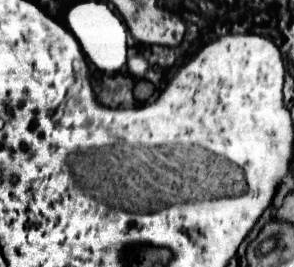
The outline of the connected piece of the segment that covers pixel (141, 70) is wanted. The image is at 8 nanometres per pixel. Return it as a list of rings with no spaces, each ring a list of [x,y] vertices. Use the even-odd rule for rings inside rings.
[[[130,56],[128,62],[126,62],[126,68],[128,68],[128,72],[132,76],[142,78],[146,74],[146,70],[148,70],[148,62],[146,62],[144,56]]]

